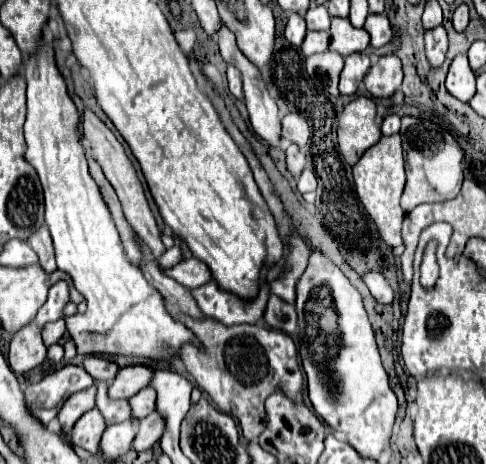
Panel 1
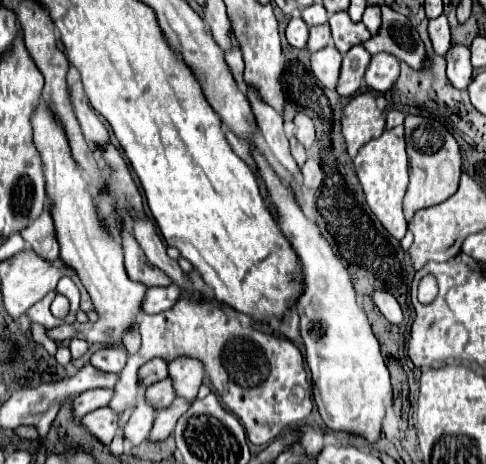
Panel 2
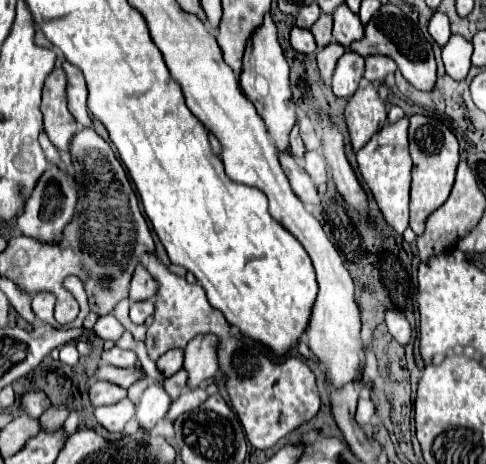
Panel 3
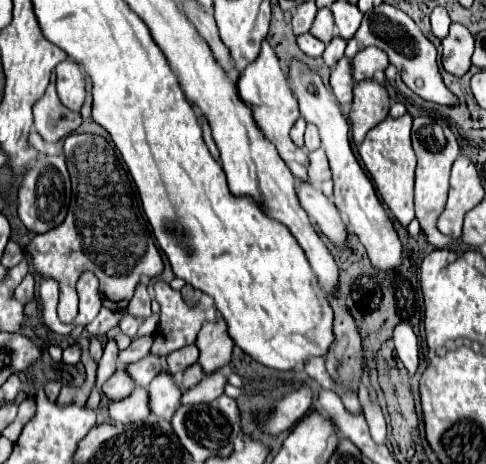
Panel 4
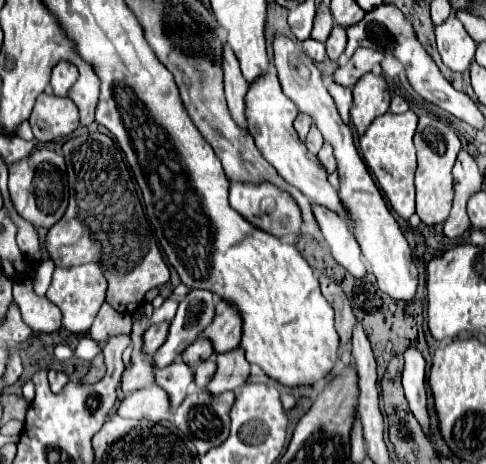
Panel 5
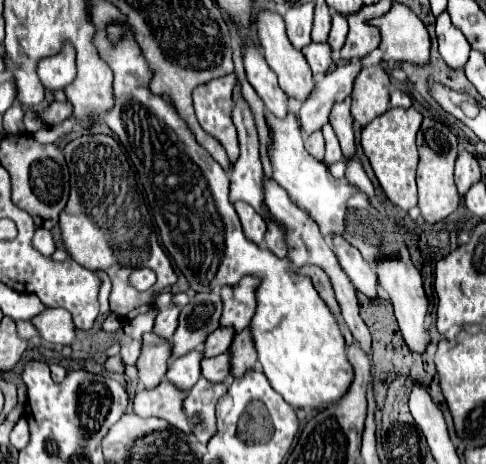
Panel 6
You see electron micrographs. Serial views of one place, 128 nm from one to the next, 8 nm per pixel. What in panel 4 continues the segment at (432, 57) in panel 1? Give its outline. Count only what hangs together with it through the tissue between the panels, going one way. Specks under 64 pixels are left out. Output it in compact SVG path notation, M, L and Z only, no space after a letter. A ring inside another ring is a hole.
M436 6L432 12L432 32L438 38L444 38L448 34L448 26L450 26L450 16L446 12L446 8Z

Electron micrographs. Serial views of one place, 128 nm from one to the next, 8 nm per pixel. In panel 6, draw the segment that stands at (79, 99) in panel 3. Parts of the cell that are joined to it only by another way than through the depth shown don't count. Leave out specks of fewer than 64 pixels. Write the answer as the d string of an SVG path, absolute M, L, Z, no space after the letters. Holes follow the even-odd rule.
M64 42L58 54L42 58L36 66L36 72L44 88L56 92L68 86L76 78L74 58L76 58L76 50L72 48L70 42Z

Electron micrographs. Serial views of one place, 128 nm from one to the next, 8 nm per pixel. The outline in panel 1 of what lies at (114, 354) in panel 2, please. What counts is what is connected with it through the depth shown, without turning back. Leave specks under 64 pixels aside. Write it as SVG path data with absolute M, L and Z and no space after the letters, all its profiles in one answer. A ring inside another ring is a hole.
M86 356L84 362L82 362L82 366L98 382L100 380L114 380L116 378L116 372L120 370L114 360L108 360L104 356Z

